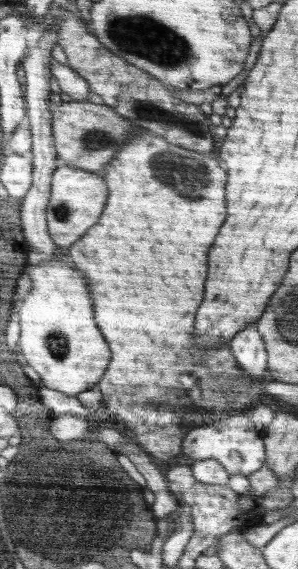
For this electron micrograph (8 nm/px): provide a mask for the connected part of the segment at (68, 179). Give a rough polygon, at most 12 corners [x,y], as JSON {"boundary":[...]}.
{"boundary":[[59,164],[46,223],[68,248],[93,227],[107,201],[95,172]]}

